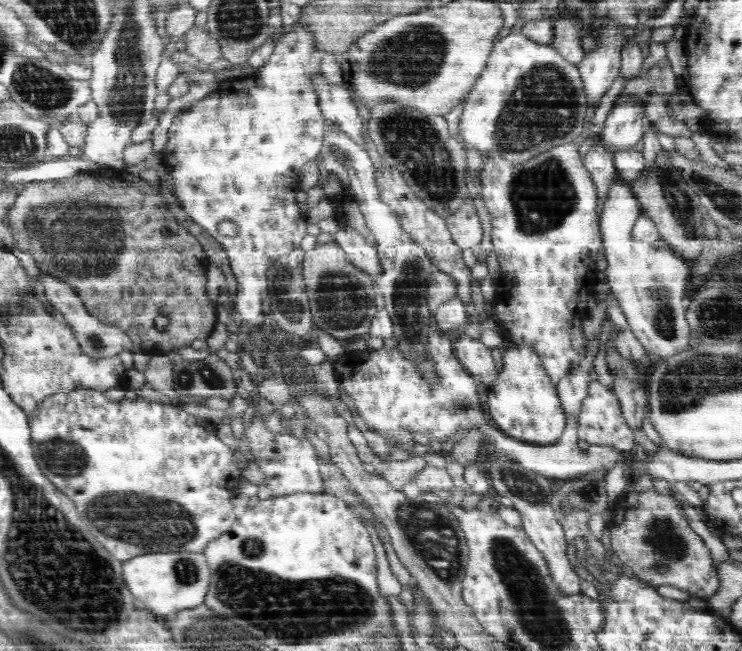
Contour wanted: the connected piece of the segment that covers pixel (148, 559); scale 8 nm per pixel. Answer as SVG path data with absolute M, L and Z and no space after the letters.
M182 552L174 554L144 554L122 564L122 574L130 592L137 600L144 602L156 614L174 614L186 608L196 608L204 602L210 588L211 572L205 556L200 553Z

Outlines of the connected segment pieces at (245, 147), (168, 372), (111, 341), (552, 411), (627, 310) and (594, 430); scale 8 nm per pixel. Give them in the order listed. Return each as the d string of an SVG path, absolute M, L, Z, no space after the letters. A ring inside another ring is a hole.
M296 22L292 26L290 32L284 33L278 39L274 48L274 53L270 56L266 64L257 69L255 74L243 77L237 76L233 80L224 80L214 92L208 94L208 96L205 96L202 100L198 100L196 104L186 109L181 109L176 114L176 118L174 118L169 128L169 139L162 150L162 161L170 176L172 176L172 180L174 180L174 194L178 197L182 210L184 210L196 224L202 226L208 234L213 236L225 250L234 278L236 278L236 310L238 311L240 319L248 322L250 326L266 324L271 321L271 302L270 295L268 294L268 279L266 276L268 268L272 266L272 262L274 262L276 258L288 254L291 250L298 247L304 236L307 235L307 215L300 212L300 206L296 202L295 196L301 190L298 186L298 174L301 166L304 166L306 162L315 160L323 149L324 130L326 130L327 120L322 114L320 105L318 105L318 95L316 95L316 89L314 89L314 83L312 83L314 74L321 72L322 54L322 51L315 46L314 33L312 33L308 27L298 25L298 22ZM222 220L234 221L239 227L238 233L235 236L222 235L218 231L218 224L220 224Z
M154 355L144 370L144 376L145 382L153 389L160 391L167 400L175 403L179 396L173 388L173 366L174 362L170 357Z
M42 272L36 279L44 286L45 296L51 306L62 313L65 324L76 332L76 338L80 340L80 348L84 351L85 355L92 358L108 358L117 355L122 350L130 350L130 348L134 347L132 346L132 342L130 342L130 338L126 336L126 332L122 332L120 328L102 324L100 320L92 318L92 315L85 309L82 300L76 296L76 292L68 284Z
M515 345L503 354L502 371L487 392L485 408L491 422L504 435L531 445L551 445L560 441L567 419L558 399L554 381L542 366L538 353L527 346Z
M622 178L616 179L611 184L612 190L608 192L608 200L604 202L601 215L599 216L599 231L608 265L606 274L609 290L618 301L622 312L627 318L629 328L635 337L641 342L647 352L650 362L664 360L688 349L694 339L691 336L690 325L686 316L687 307L684 306L683 298L688 293L689 275L691 262L682 260L672 252L670 247L661 245L658 247L636 241L632 237L632 229L638 217L644 213L637 197L633 194L631 186Z
M592 380L589 384L589 392L583 401L579 418L579 440L591 445L600 445L615 448L618 451L632 454L636 449L635 432L626 424L620 402L613 390L606 388L599 381Z

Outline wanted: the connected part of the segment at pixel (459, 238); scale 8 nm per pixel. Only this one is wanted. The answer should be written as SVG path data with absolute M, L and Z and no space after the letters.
M468 198L456 212L446 217L445 221L456 245L461 249L478 250L480 242L484 238L484 230L476 213L476 207L474 207L474 199Z

